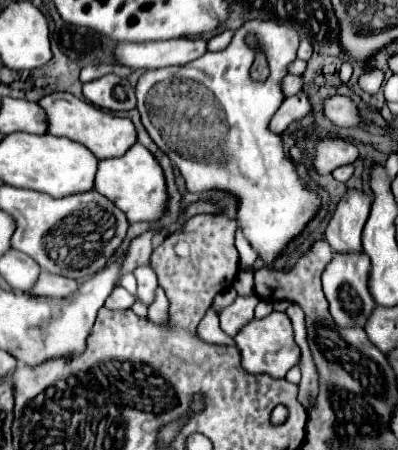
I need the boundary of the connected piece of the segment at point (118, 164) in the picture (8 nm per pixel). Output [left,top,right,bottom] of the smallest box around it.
[94,143,166,223]

